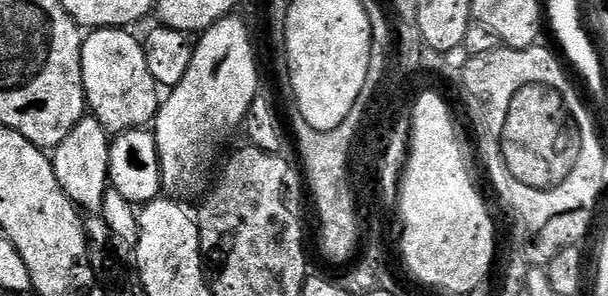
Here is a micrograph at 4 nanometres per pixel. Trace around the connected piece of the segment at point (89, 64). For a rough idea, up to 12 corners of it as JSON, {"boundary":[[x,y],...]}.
{"boundary":[[121,28],[82,41],[88,108],[111,134],[153,125],[160,85]]}

